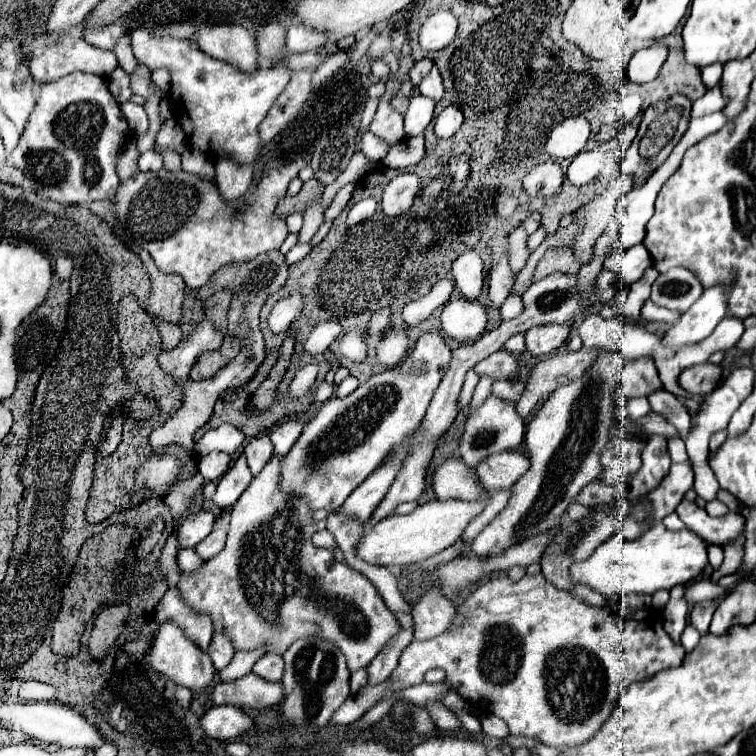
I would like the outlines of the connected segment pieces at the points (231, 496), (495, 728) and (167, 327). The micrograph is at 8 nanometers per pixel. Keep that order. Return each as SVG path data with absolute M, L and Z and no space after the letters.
M240 455L236 459L236 463L224 473L224 477L218 481L218 489L216 489L216 495L212 497L212 501L218 505L218 507L230 507L238 501L238 497L244 493L244 489L250 485L252 481L252 473L246 465L246 459L244 455Z
M488 715L488 717L484 717L482 719L482 729L484 729L484 733L488 735L488 737L508 737L508 727L506 727L506 723L500 719L500 717L496 717L496 715Z
M148 313L152 317L152 321L158 325L160 329L160 341L162 341L162 349L174 349L178 343L180 343L180 327L178 325L172 325L172 323L164 323L160 319L156 319L152 313Z

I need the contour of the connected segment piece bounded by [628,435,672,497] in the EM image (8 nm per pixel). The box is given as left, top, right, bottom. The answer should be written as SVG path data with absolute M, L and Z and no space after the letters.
M648 435L642 451L642 465L632 479L628 479L628 497L640 497L656 489L664 475L668 475L672 459L668 455L668 439L664 435Z

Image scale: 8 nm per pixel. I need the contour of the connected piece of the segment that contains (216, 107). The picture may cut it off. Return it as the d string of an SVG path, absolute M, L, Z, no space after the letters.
M138 27L132 33L132 51L136 59L144 65L160 65L168 67L172 73L172 89L170 89L170 101L174 103L174 115L178 123L182 125L190 145L198 147L200 151L218 151L220 155L230 155L238 163L254 163L258 151L262 149L262 141L258 139L258 125L278 99L278 95L286 89L290 81L290 69L286 67L258 67L252 73L244 73L234 65L218 63L218 69L214 69L214 61L210 55L202 53L190 39L154 39L146 29Z

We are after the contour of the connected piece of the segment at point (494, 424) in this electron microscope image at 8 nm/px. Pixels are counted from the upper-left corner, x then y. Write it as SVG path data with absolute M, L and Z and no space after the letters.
M490 395L466 419L464 433L462 433L462 439L460 439L460 457L468 467L474 467L476 463L480 463L484 457L492 455L492 453L506 451L506 449L516 449L522 443L522 439L524 439L524 421L518 415L514 403L504 401L496 395Z

